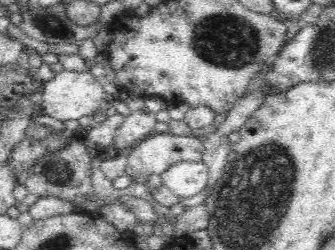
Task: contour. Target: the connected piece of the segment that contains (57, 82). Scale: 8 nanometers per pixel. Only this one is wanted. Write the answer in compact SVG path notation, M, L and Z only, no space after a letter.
M63 69L42 86L42 109L56 120L78 121L100 110L106 98L101 83L91 71Z

